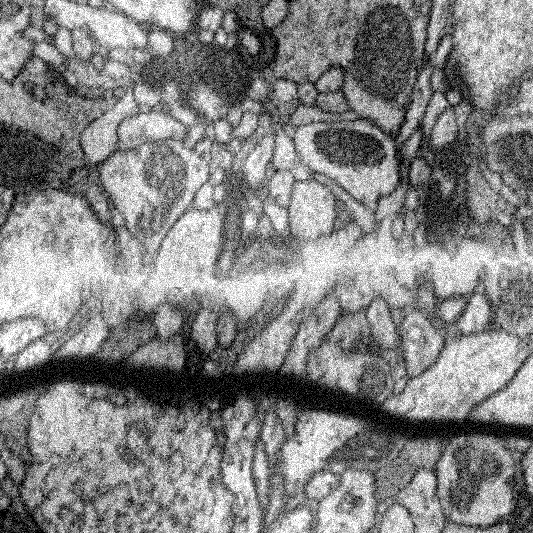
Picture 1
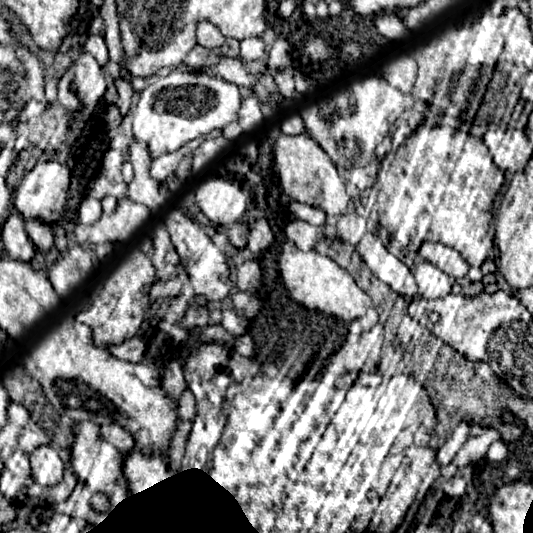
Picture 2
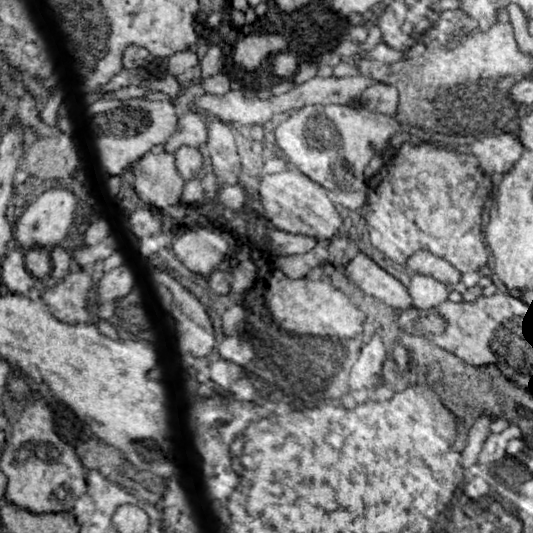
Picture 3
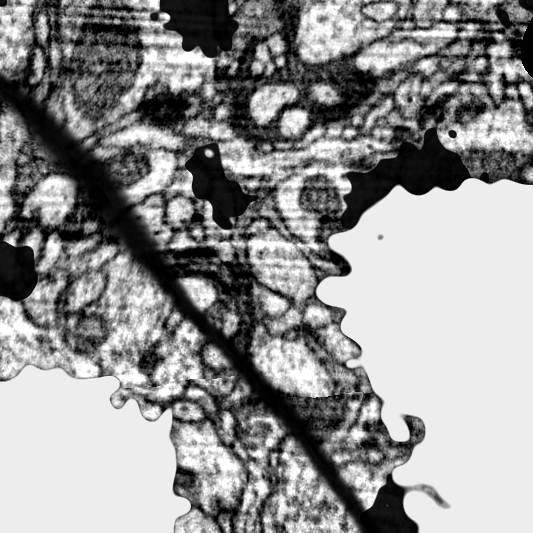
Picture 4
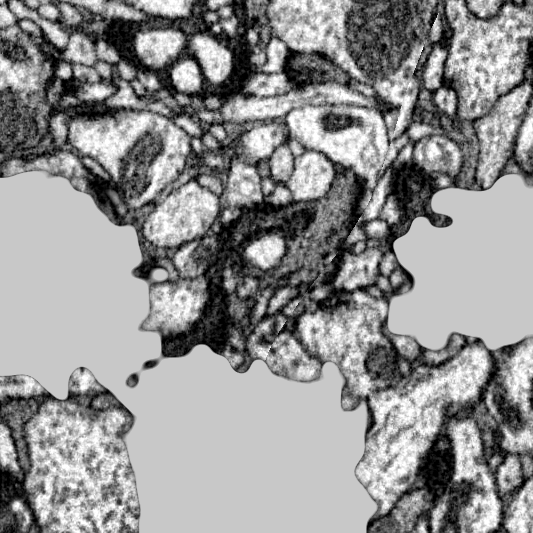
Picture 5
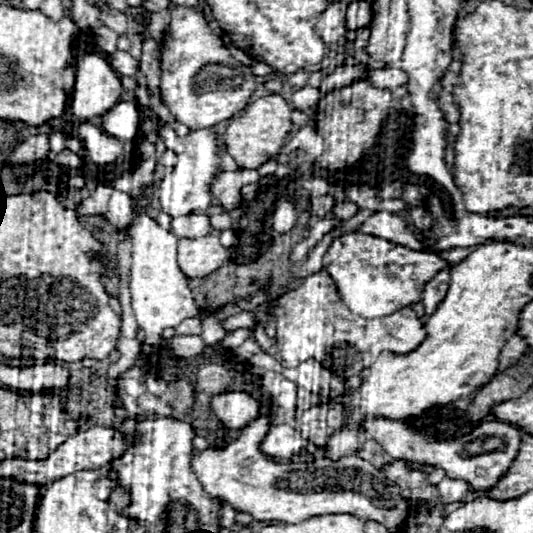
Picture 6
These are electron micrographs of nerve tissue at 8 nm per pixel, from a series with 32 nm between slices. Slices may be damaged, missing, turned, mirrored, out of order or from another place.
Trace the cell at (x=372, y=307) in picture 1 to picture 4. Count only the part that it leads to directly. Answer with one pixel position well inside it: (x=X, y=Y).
(x=84, y=291)

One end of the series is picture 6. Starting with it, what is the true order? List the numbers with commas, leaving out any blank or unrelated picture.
6, 5, 4, 3, 2, 1

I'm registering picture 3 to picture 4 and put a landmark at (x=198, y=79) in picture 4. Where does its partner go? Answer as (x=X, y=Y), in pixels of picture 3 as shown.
(x=178, y=39)

